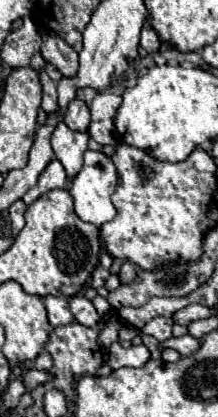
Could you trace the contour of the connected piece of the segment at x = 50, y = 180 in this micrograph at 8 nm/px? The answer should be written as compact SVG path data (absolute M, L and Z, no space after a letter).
M53 159L53 161L45 167L45 171L41 173L37 185L35 185L33 189L29 189L29 193L25 193L25 197L23 197L25 205L31 205L37 197L41 197L43 193L47 193L47 191L51 191L51 189L65 187L65 181L67 181L67 177L65 177L65 171L61 169L61 163Z

